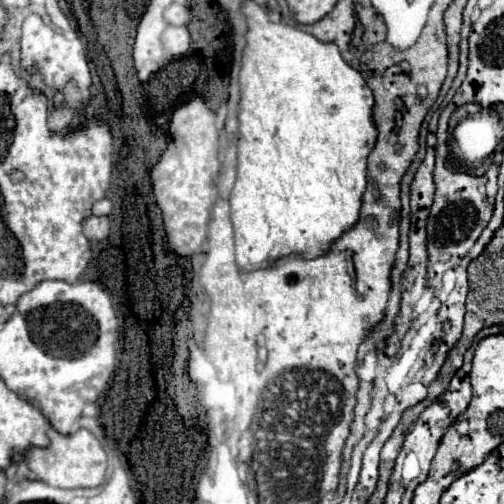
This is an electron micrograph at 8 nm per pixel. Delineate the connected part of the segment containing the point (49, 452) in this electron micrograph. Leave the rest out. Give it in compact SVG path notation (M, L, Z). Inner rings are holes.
M51 428L49 438L49 448L33 448L27 452L27 464L37 480L43 480L55 488L97 488L105 482L107 454L89 430L81 428L77 434L61 436Z

